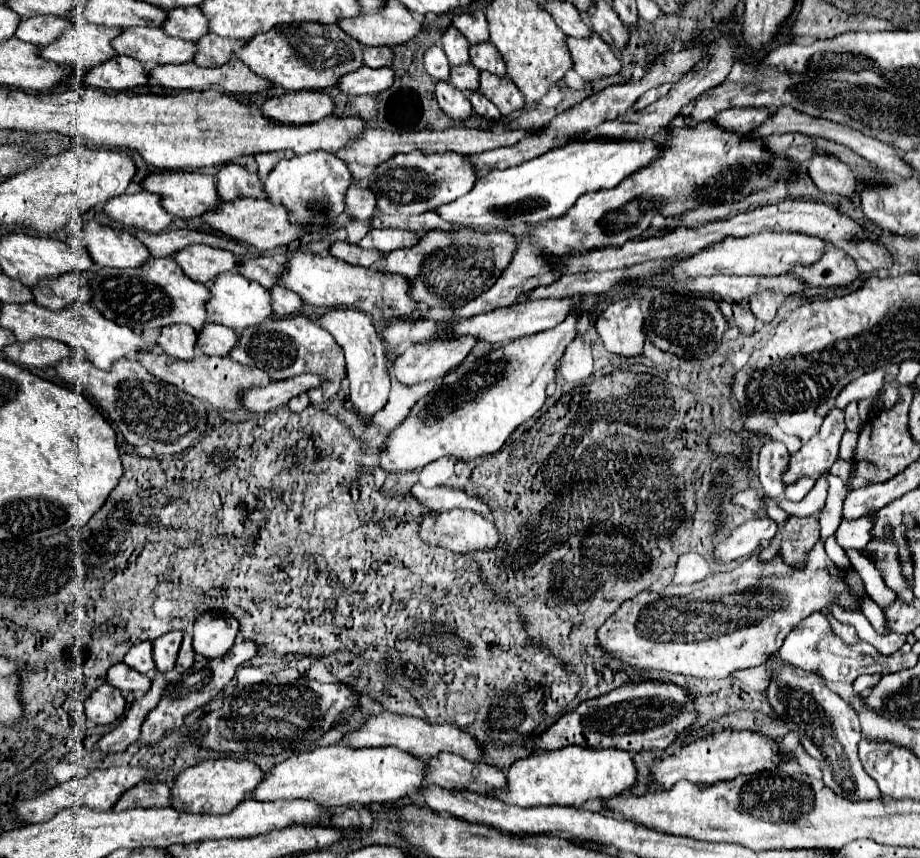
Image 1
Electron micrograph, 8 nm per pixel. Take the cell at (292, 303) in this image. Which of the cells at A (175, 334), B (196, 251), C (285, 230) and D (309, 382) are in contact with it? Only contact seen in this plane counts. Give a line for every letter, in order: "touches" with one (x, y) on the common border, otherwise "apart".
A: apart
B: apart
C: apart
D: apart

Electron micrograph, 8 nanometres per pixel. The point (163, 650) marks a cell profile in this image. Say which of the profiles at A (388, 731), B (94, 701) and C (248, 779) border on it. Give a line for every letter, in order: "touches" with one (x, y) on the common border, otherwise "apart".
A: apart
B: apart
C: apart

